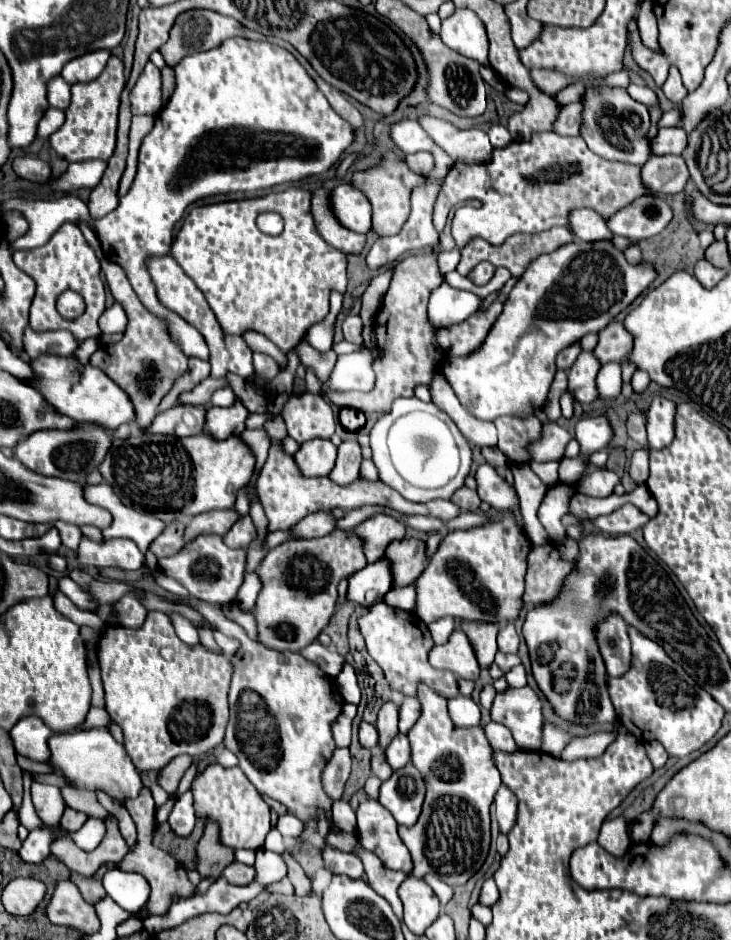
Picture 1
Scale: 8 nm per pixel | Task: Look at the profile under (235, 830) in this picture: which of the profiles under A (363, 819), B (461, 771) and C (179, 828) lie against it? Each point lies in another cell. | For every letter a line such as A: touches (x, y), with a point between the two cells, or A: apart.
A: apart
B: apart
C: touches (193, 806)

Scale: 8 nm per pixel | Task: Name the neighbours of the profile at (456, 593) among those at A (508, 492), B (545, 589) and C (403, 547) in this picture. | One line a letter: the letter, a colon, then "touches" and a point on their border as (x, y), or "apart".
A: touches (514, 517)
B: touches (525, 576)
C: touches (422, 571)

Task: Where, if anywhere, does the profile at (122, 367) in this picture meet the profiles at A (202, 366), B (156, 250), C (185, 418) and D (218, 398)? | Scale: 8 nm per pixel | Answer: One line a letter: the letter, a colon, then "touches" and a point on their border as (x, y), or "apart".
A: touches (172, 385)
B: touches (145, 308)
C: touches (150, 423)
D: apart

